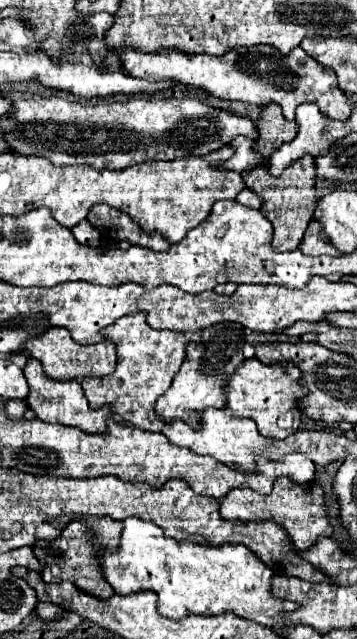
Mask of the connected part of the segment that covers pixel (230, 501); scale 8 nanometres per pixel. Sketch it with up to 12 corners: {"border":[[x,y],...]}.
{"border":[[286,476],[268,496],[248,488],[220,500],[224,520],[272,520],[296,550],[332,534],[316,482]]}

